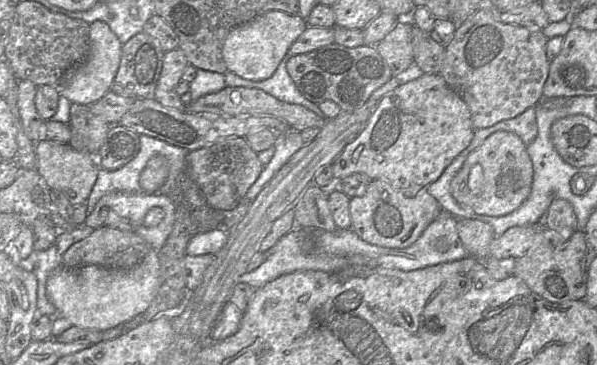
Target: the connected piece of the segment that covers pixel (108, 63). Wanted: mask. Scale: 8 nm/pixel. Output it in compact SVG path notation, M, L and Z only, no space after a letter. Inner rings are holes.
M102 21L89 24L90 49L87 58L81 64L73 67L58 85L59 94L71 103L91 105L110 91L121 58L122 44Z

